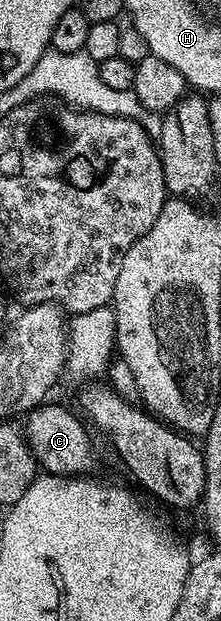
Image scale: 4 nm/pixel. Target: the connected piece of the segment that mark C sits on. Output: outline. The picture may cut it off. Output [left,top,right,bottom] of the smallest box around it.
[21,403,95,476]

